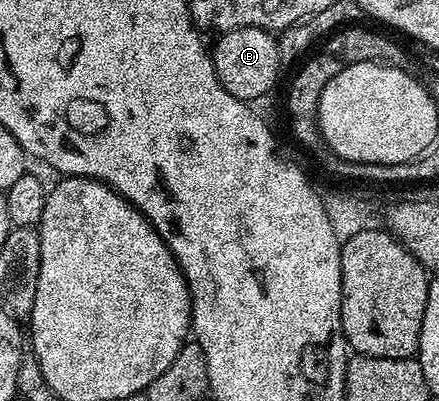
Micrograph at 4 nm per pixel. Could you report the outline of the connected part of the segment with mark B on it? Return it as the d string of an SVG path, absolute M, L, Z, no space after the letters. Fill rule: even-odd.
M237 28L223 32L212 44L212 59L222 88L237 100L255 102L266 96L278 80L278 42L265 28Z

